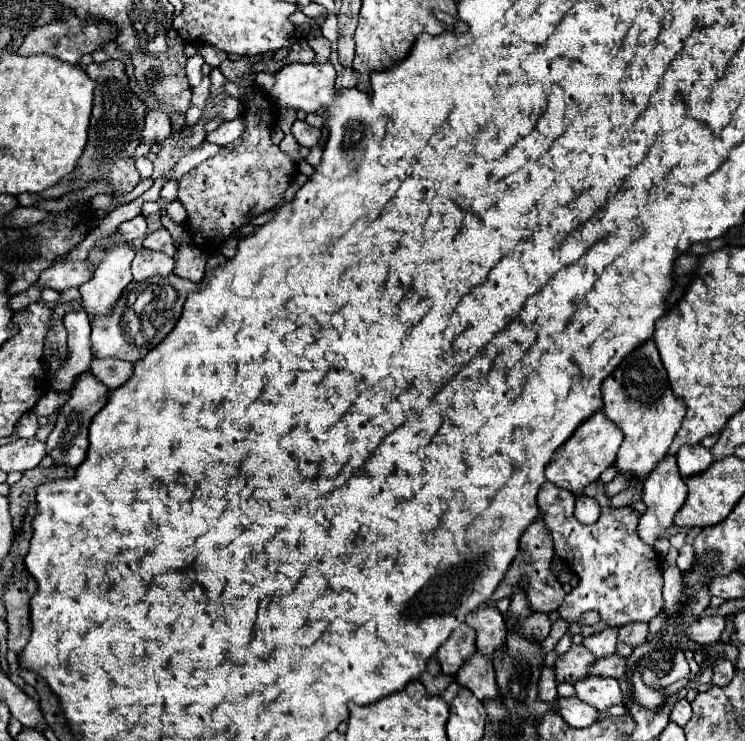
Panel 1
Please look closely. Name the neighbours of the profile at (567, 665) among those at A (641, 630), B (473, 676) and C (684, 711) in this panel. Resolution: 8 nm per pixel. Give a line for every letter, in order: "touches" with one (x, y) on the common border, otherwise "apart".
A: apart
B: apart
C: apart

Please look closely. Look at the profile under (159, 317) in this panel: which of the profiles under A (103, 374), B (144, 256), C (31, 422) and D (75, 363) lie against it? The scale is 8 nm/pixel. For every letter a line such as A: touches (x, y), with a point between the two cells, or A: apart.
A: touches (114, 358)
B: touches (152, 276)
C: apart
D: touches (90, 339)

